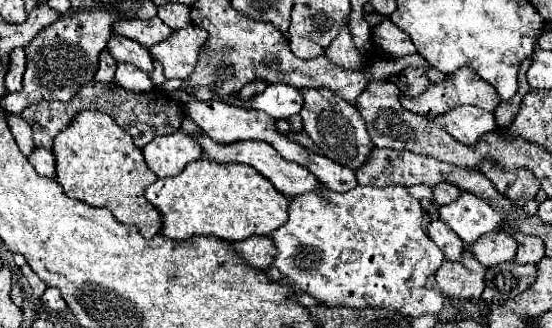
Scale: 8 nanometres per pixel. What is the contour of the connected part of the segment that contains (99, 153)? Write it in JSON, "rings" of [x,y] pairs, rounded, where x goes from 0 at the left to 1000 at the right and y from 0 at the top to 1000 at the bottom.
{"rings":[[[163,335],[138,348],[98,421],[94,470],[101,482],[101,549],[127,604],[196,634],[214,677],[246,689],[264,732],[286,713],[290,652],[261,604],[261,573],[283,549],[283,530],[264,506],[239,421],[196,348]]]}

